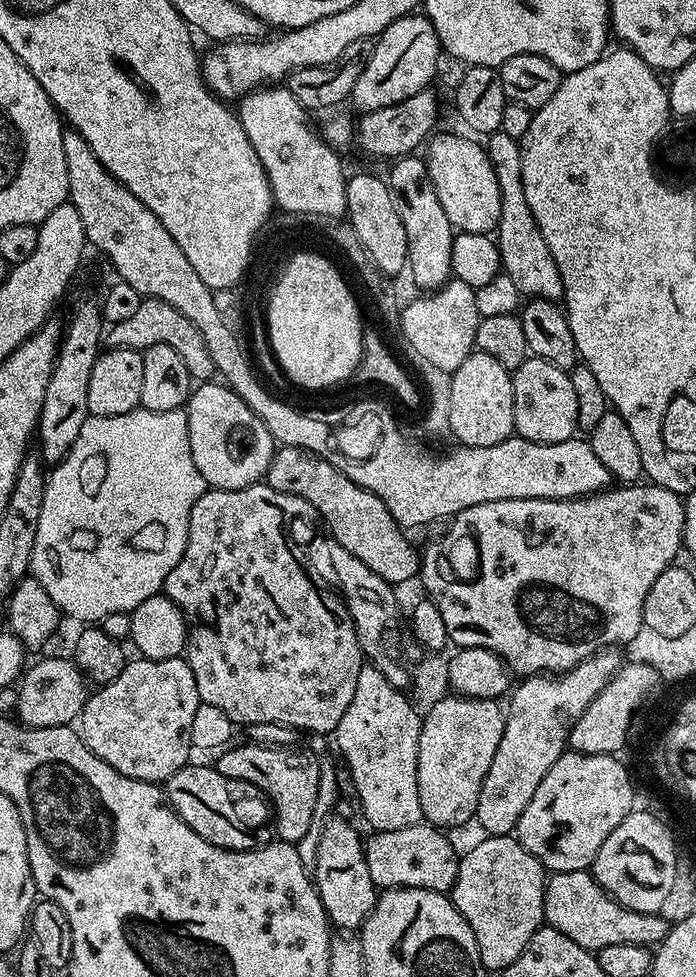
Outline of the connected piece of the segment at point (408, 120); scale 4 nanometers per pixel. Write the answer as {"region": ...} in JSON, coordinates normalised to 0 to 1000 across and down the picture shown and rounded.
{"region":[[[611,92],[549,113],[524,115],[509,127],[509,147],[529,160],[542,160],[546,164],[568,165],[576,160],[591,160],[598,150],[608,148],[622,138],[621,130],[632,119],[632,106],[621,92]]]}

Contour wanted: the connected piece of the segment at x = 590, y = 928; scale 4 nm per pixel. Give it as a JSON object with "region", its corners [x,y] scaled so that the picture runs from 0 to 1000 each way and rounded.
{"region":[[[849,892],[796,893],[782,907],[782,941],[786,949],[802,952],[855,976],[865,968],[882,964],[941,968],[954,961],[963,946],[941,933],[912,933],[894,927],[851,897]]]}

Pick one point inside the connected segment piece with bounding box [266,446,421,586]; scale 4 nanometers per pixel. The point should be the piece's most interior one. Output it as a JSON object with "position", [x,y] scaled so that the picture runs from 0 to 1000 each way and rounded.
{"position":[514,532]}

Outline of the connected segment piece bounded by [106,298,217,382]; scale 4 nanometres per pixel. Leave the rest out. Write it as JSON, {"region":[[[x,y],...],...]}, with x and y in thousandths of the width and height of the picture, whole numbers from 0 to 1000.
{"region":[[[223,305],[203,306],[198,317],[187,325],[180,325],[175,330],[159,333],[152,340],[152,352],[155,356],[193,356],[205,358],[216,354],[237,352],[260,364],[261,371],[267,371],[267,379],[273,379],[277,390],[299,391],[312,384],[307,375],[307,366],[302,364],[302,358],[296,356],[296,350],[290,350],[290,342],[250,313]]]}

